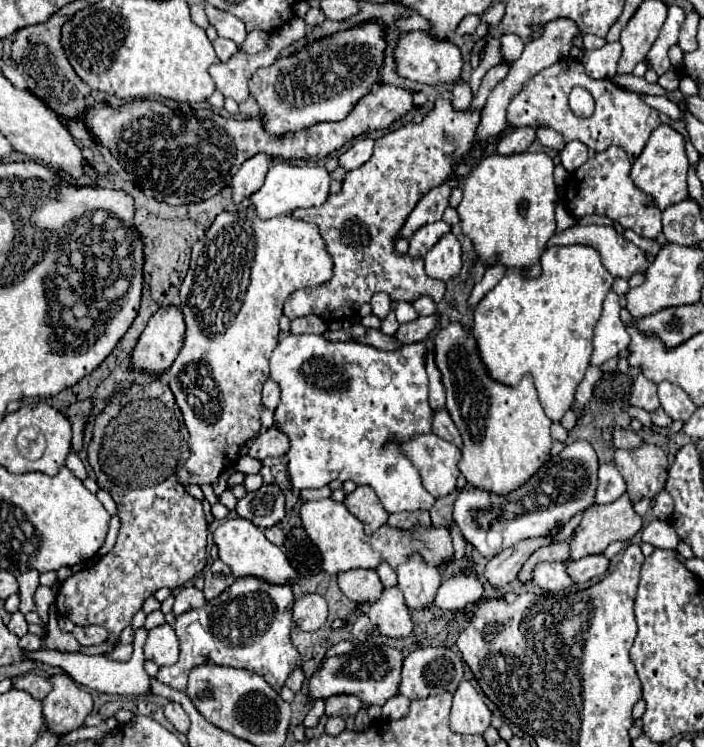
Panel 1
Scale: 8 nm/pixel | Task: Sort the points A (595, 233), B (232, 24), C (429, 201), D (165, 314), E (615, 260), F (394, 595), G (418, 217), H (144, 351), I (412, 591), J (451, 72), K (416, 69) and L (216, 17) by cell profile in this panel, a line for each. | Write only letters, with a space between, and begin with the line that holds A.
A E
B L
C G
D H
F
I
J K

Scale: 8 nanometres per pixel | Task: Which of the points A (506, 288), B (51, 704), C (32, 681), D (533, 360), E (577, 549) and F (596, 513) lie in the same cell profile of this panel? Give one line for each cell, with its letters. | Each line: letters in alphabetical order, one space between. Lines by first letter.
A D
B
C
E F

